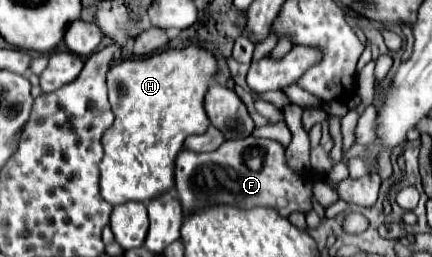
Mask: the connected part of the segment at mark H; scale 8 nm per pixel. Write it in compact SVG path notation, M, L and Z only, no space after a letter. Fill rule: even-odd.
M195 46L183 50L161 50L149 58L129 58L111 66L107 72L109 102L115 114L115 122L105 130L101 144L105 156L99 164L99 188L105 202L119 206L125 202L149 204L153 198L165 194L175 184L175 158L183 148L183 142L191 134L203 134L209 126L209 118L203 108L203 96L209 88L211 78L217 72L213 54Z

